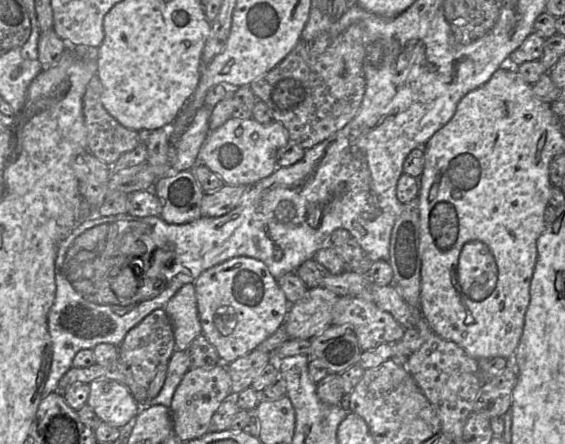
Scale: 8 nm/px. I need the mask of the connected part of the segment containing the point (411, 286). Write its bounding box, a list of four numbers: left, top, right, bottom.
[389,196,421,308]

